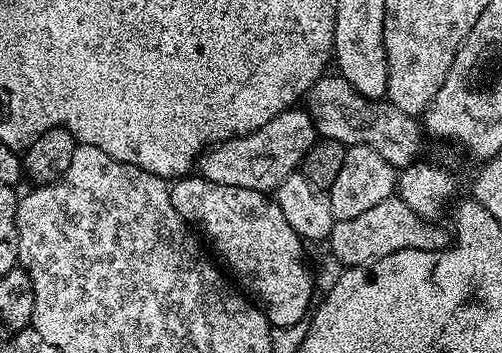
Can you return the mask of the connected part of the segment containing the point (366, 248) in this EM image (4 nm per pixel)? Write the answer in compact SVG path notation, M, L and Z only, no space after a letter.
M392 194L387 200L377 206L370 207L365 214L357 218L336 219L333 230L329 237L331 252L340 260L340 265L352 268L373 262L377 258L385 258L385 254L393 254L402 248L420 248L421 250L435 250L435 230L424 217L420 216L399 199L398 195Z

